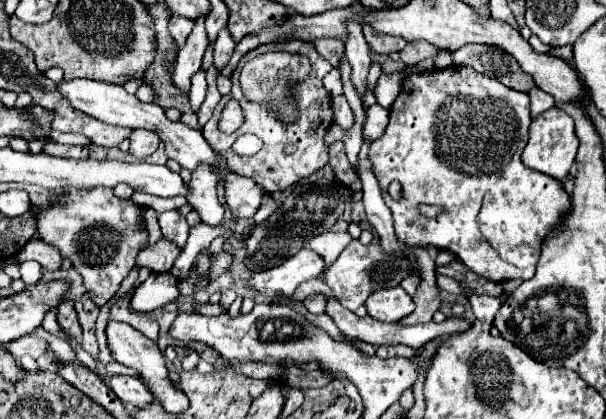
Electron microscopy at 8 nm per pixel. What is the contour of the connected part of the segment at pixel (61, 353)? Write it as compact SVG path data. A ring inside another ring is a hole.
M39 327L33 335L37 335L37 337L45 337L45 339L49 341L51 351L53 351L53 355L55 355L55 361L59 361L61 365L65 365L65 363L73 363L73 361L75 361L75 353L73 353L73 349L69 347L67 341L63 341L63 339L53 339L53 335L45 333L45 329L41 329L41 327Z

